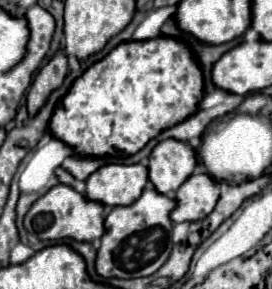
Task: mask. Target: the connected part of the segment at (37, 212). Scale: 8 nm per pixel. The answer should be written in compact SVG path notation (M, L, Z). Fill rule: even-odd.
M58 184L50 188L42 198L38 198L24 216L24 228L28 234L38 240L76 240L76 242L94 242L102 236L102 204L86 204L86 198L72 190L70 186Z

